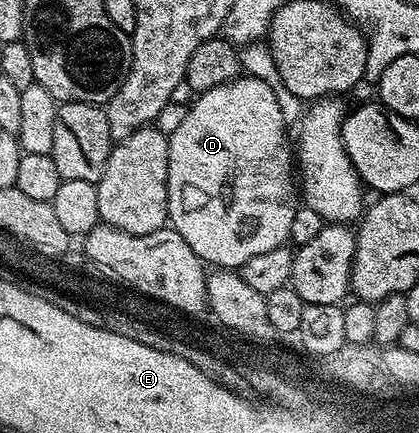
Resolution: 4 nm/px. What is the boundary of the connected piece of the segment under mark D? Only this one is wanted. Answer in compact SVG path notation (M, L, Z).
M240 75L235 80L229 83L221 83L221 87L213 87L209 91L198 94L194 98L195 102L190 102L187 108L187 114L185 119L178 124L177 130L170 133L167 142L169 143L169 179L167 180L167 215L169 218L170 228L175 229L181 235L181 239L185 239L185 243L189 243L189 247L193 247L193 251L199 256L201 260L208 260L211 265L218 267L220 270L238 270L239 266L247 262L248 259L253 259L253 255L261 255L265 251L273 251L273 247L281 247L287 245L291 240L289 235L289 226L293 224L293 215L299 210L301 204L300 194L297 192L297 181L293 176L293 145L287 142L287 131L289 131L289 125L282 118L280 104L277 103L276 88L270 86L269 83L262 82L261 79L250 77L248 75Z

